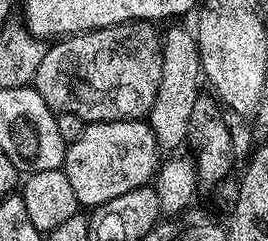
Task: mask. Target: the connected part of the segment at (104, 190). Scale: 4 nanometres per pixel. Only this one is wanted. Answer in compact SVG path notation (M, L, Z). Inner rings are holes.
M141 120L87 123L84 134L66 149L64 171L76 194L79 205L93 210L128 190L145 188L153 181L160 167L160 149L149 123Z

